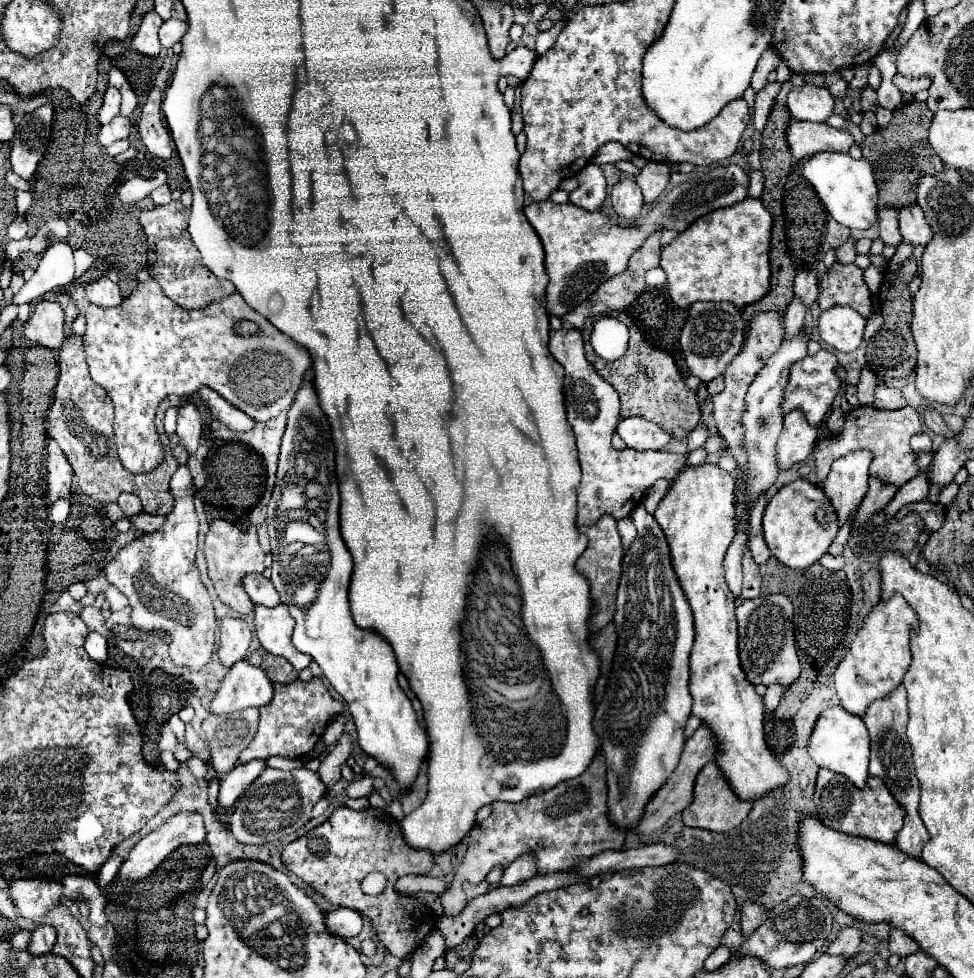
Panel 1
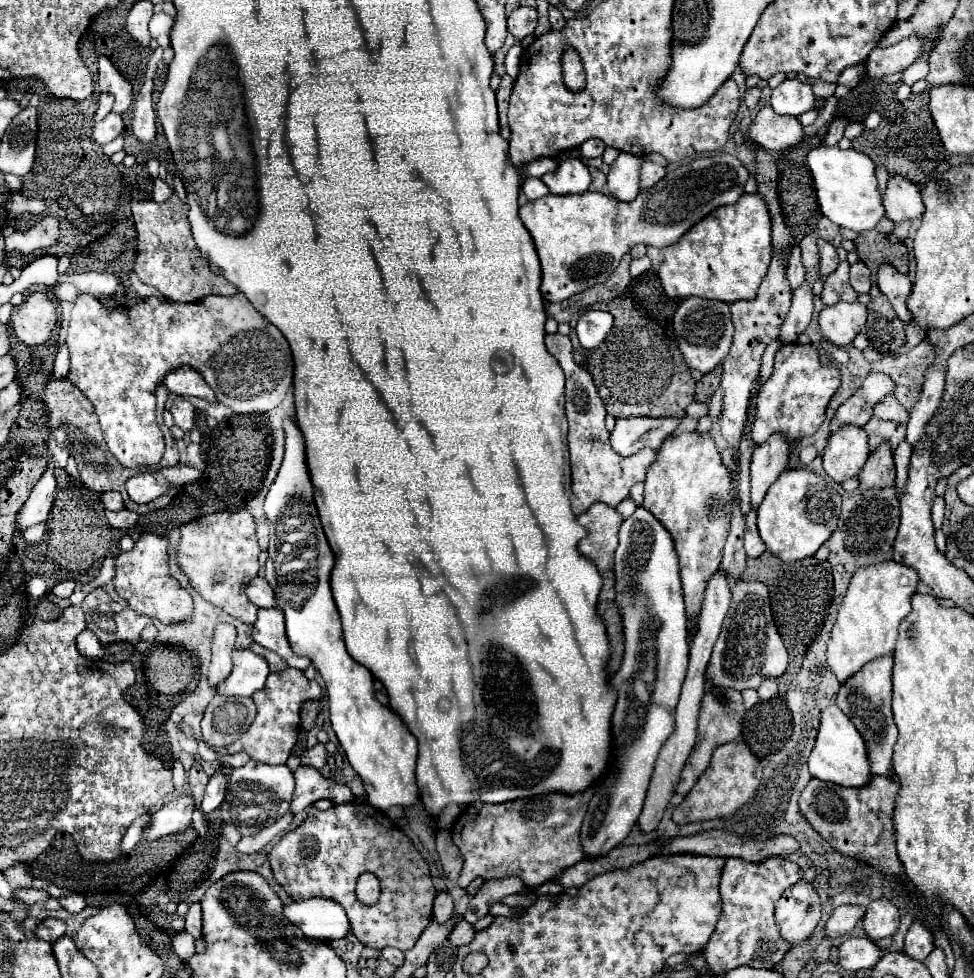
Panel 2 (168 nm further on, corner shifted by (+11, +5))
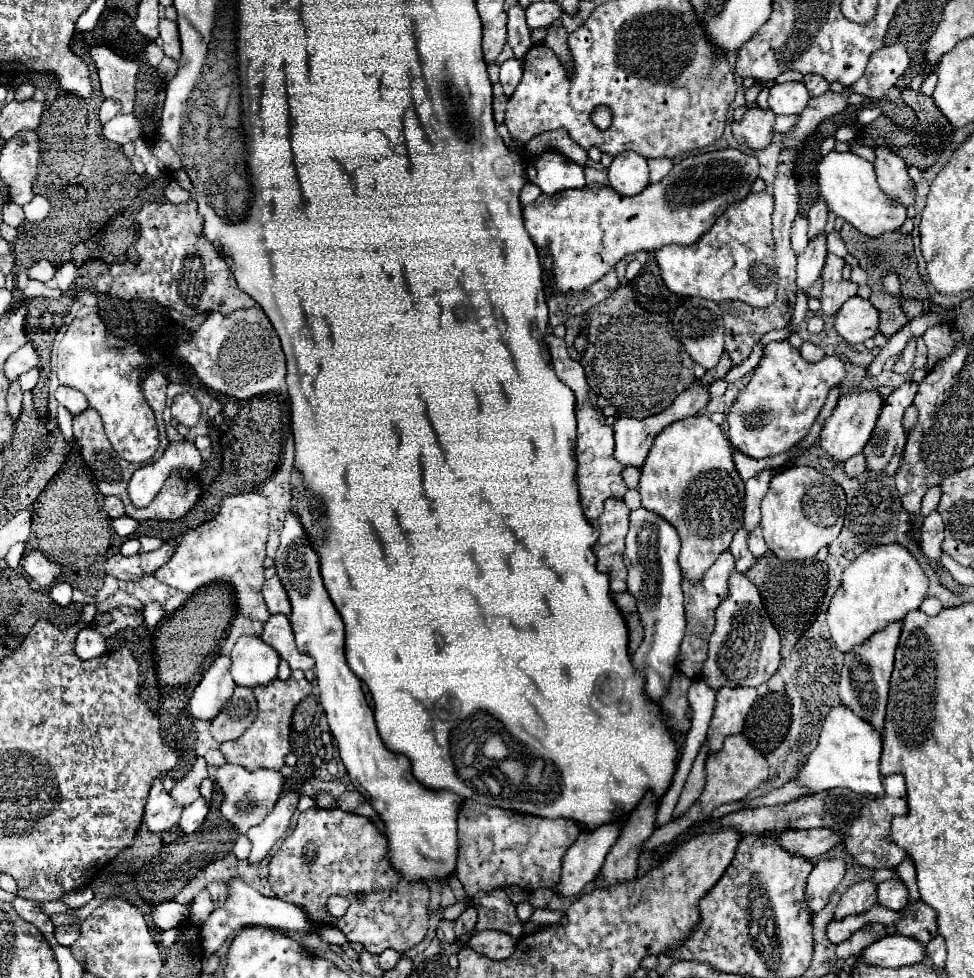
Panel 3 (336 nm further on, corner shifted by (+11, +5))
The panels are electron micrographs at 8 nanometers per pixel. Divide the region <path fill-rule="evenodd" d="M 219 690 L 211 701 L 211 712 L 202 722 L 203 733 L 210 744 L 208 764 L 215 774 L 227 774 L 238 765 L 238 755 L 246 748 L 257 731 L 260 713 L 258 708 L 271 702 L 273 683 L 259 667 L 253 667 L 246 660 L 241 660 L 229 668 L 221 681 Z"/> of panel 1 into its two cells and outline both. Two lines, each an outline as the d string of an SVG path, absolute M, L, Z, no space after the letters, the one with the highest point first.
M241 660L229 668L211 701L212 715L228 715L248 708L260 708L271 702L273 683L259 667Z
M252 707L235 714L212 715L202 722L210 744L208 764L215 774L227 774L238 765L238 755L257 731L260 713Z

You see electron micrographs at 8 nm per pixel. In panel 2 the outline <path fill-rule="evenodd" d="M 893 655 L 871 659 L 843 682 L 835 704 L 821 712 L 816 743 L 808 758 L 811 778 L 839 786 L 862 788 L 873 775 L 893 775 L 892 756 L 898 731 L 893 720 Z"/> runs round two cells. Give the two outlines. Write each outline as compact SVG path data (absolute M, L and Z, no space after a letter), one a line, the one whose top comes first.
M893 655L871 659L860 671L857 671L857 674L850 676L846 682L841 684L835 701L838 708L852 720L866 741L873 775L893 775L892 756L898 734L891 710L893 664Z
M836 704L828 706L821 712L816 743L808 758L808 769L811 778L850 788L867 786L873 778L866 741L852 720Z

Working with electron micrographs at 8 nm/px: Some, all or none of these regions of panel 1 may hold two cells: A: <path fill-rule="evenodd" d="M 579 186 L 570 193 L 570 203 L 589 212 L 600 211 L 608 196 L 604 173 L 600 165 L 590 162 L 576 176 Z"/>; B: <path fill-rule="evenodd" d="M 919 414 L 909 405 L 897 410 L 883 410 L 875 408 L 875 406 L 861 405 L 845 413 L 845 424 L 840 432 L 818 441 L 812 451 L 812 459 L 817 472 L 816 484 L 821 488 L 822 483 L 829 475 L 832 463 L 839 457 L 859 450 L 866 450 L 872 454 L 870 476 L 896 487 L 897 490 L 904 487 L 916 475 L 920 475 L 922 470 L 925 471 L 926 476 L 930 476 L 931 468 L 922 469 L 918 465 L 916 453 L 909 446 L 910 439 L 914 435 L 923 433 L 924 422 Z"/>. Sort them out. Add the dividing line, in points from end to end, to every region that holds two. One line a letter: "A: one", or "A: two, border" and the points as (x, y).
A: one
B: one

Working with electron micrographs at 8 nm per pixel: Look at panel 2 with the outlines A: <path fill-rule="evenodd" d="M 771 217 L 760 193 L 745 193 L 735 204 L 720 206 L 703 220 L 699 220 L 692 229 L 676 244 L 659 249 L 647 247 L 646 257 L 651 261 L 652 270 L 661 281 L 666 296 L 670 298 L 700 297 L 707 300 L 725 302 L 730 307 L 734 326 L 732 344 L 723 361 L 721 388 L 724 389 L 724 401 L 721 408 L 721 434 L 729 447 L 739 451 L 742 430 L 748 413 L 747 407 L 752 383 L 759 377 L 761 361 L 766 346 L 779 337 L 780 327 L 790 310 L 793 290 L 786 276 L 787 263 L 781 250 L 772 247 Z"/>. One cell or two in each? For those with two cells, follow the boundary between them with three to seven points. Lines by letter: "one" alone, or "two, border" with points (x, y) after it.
A: two, border (774, 250), (755, 296), (751, 299), (734, 300), (729, 305)

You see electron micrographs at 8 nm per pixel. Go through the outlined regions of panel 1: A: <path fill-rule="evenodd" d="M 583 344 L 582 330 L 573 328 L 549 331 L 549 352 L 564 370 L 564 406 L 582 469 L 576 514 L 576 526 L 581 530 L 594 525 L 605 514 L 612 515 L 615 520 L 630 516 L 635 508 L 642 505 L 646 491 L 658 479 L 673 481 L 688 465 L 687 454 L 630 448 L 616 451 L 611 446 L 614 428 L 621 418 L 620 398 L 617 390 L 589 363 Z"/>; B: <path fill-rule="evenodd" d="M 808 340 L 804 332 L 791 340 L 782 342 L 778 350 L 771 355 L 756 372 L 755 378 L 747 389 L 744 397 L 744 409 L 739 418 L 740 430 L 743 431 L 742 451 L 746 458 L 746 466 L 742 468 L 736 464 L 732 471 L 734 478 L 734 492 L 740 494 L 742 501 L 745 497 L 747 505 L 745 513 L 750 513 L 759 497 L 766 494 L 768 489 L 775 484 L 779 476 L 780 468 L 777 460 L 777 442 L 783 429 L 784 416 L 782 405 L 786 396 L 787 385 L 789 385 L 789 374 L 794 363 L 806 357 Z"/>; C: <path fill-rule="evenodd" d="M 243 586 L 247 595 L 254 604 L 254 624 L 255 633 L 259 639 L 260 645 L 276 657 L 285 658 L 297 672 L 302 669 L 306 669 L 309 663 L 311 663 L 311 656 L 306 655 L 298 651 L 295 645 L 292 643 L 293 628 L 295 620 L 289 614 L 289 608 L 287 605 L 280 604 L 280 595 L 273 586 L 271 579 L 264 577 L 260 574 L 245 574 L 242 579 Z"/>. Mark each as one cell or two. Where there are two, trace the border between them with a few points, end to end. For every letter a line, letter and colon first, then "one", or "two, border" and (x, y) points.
A: one
B: one
C: two, border (254, 604), (260, 603), (265, 606), (280, 604)

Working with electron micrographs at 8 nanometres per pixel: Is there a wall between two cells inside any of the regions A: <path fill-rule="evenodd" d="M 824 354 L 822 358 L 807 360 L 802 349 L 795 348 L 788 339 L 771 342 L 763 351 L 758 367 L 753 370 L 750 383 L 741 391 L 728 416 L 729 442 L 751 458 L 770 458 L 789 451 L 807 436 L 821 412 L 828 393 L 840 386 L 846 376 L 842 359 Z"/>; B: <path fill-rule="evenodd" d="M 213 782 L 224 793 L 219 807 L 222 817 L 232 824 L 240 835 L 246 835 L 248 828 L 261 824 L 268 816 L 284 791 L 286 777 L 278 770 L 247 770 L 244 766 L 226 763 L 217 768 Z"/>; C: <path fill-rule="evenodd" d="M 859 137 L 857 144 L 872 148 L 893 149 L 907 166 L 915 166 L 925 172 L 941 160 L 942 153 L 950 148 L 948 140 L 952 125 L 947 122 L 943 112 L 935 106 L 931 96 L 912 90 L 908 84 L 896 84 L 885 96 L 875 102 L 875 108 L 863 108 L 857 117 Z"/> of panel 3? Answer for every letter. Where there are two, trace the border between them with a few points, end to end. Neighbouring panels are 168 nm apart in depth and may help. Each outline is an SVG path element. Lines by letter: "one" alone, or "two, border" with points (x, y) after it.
A: one
B: one
C: two, border (875, 107), (878, 108), (880, 114), (871, 122), (860, 126)

